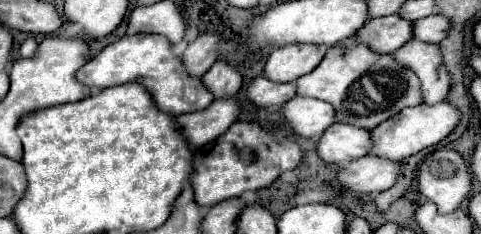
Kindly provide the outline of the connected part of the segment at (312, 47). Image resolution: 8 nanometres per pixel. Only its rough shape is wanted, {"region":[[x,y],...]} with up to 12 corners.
{"region":[[287,44],[265,64],[273,82],[293,82],[319,66],[327,46]]}

